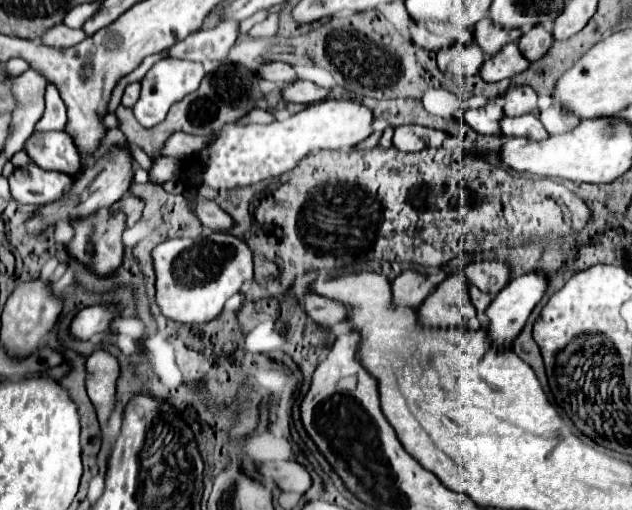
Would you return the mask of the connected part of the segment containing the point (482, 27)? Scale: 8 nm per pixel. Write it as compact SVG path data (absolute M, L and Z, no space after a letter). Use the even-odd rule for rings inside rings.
M481 19L475 27L473 27L473 35L475 35L475 43L483 49L483 53L497 55L507 43L513 43L519 39L519 35L523 35L519 29L501 29L497 25L493 25L491 19Z

